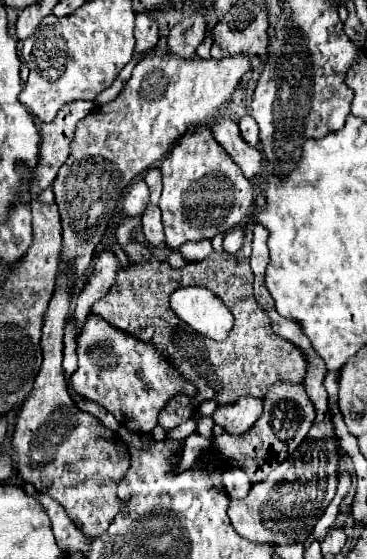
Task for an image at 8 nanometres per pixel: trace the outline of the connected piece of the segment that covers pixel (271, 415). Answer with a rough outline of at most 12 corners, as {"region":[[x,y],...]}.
{"region":[[276,382],[264,412],[214,448],[260,482],[302,444],[314,404]]}

